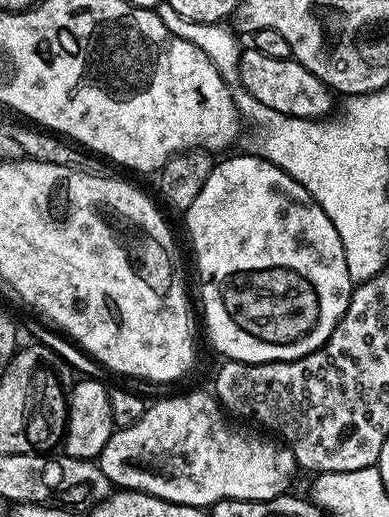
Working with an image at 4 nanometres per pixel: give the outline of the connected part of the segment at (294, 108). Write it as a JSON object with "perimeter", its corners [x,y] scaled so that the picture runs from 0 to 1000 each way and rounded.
{"perimeter":[[[648,91],[620,97],[609,157],[617,170],[640,178],[648,188],[666,191],[676,207],[697,207],[697,215],[717,215],[740,226],[799,226],[833,230],[848,224],[861,193],[859,182],[843,164],[828,161],[789,130],[740,110],[697,114],[697,106],[676,106],[676,99]]]}

